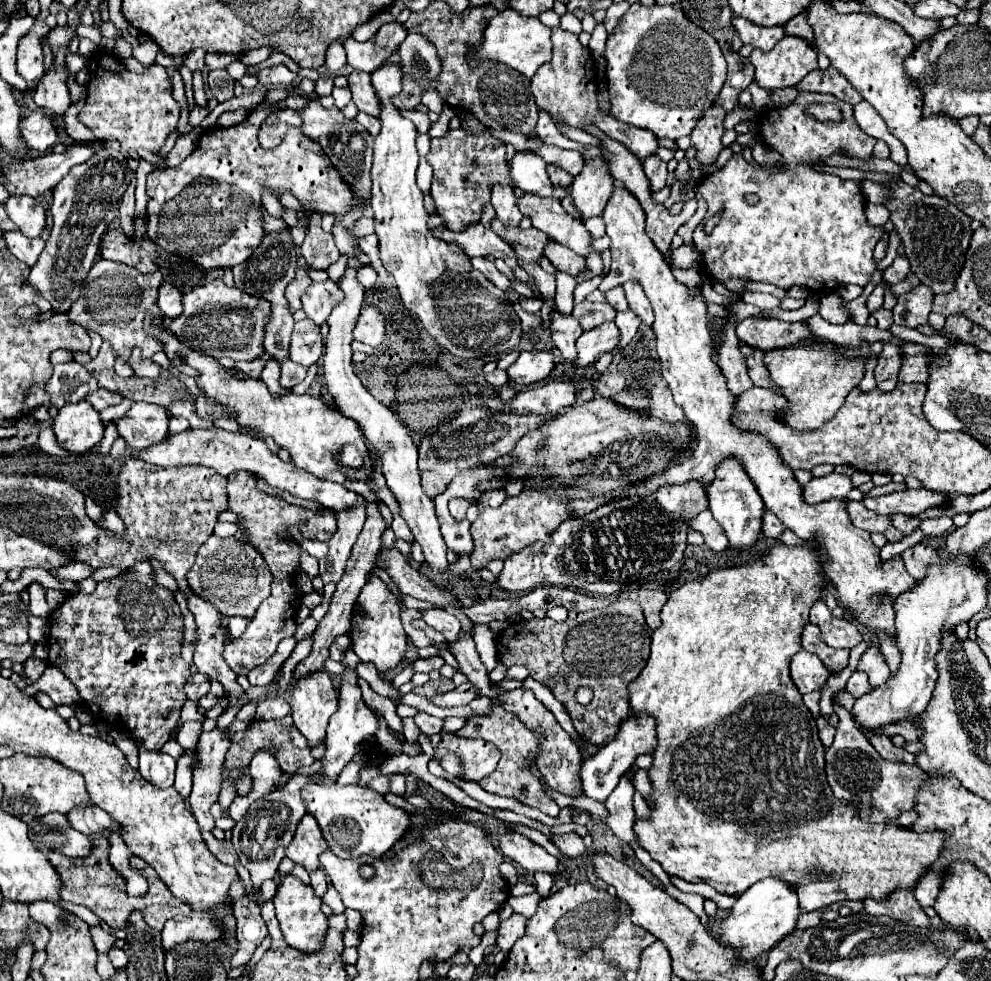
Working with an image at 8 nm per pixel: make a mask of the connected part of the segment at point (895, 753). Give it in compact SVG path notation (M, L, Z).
M872 735L870 737L870 743L874 745L874 749L888 761L894 761L894 763L908 763L908 765L916 765L916 755L908 753L906 749L900 749L896 747L890 739L886 737L878 737L878 735Z

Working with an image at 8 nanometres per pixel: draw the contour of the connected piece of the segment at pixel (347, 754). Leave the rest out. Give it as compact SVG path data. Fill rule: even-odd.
M348 649L346 657L342 659L342 663L348 665L346 673L342 675L342 685L340 685L340 693L338 693L338 711L332 715L330 723L328 723L328 731L326 731L326 753L324 753L324 767L322 773L326 775L326 785L334 783L338 773L346 767L346 763L360 751L358 743L364 741L368 735L374 735L380 727L376 715L366 707L366 703L362 701L362 693L358 687L358 675L354 673L356 665L358 665L358 657L352 649Z

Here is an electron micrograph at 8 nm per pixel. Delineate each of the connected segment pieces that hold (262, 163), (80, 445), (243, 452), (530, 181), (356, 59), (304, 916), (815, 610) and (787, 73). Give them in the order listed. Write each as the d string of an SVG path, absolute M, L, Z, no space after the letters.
M258 105L248 113L248 117L232 127L216 127L210 131L204 131L196 149L176 167L168 169L156 169L148 175L146 181L146 195L148 195L148 207L146 207L146 233L148 237L166 249L168 253L180 255L184 259L192 259L194 263L206 267L206 269L228 269L234 265L244 263L252 251L262 243L266 231L262 227L262 189L268 187L272 195L278 195L278 191L286 189L290 191L300 205L306 211L318 211L328 213L334 217L344 217L348 211L360 205L362 197L356 195L344 179L340 179L340 173L336 167L332 167L332 161L328 155L324 155L322 147L308 139L300 127L292 125L288 127L286 137L276 149L264 149L260 147L258 133L268 119L268 115L280 111L278 105Z
M88 401L66 403L54 419L54 433L66 451L80 455L102 441L104 423Z
M188 429L180 435L174 435L158 445L152 445L144 451L130 451L132 457L154 463L154 465L162 465L162 467L174 467L174 465L206 465L210 469L216 469L220 475L230 475L232 471L238 469L246 469L246 471L254 471L258 477L262 477L270 487L278 487L288 491L290 495L296 495L300 499L310 499L310 501L318 501L320 505L334 509L334 511L344 511L344 507L352 507L352 503L356 501L356 493L348 491L346 487L342 487L340 483L332 483L326 479L318 479L316 475L298 469L292 463L284 463L280 461L278 455L270 453L270 449L266 447L266 443L260 437L252 437L248 433L234 433L234 431L224 431L224 429Z
M516 151L512 157L512 179L522 191L532 191L542 197L562 199L568 193L568 189L552 189L544 159L532 151Z
M395 21L384 24L375 37L367 42L358 42L352 37L348 38L343 43L346 55L348 55L348 65L352 69L372 73L394 51L397 51L406 35L408 33L404 31L404 26Z
M284 875L272 901L276 905L276 917L280 921L280 929L284 933L284 939L292 947L296 947L300 951L316 951L316 949L320 949L320 943L322 943L322 939L326 935L326 929L328 929L328 919L320 911L322 899L314 893L314 889L310 885L306 885L306 883L302 883L294 875Z
M822 597L812 605L810 621L820 627L822 639L830 647L852 649L856 643L862 641L862 635L860 635L858 627L854 625L854 621L852 619L836 619L836 617L832 617L832 613L828 611Z
M786 35L768 53L754 49L750 61L756 67L754 81L762 89L774 91L792 87L800 83L810 71L818 69L818 51L806 39Z

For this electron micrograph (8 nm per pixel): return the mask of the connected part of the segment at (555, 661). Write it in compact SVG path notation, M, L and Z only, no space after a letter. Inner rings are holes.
M618 599L604 609L588 613L572 611L564 623L552 619L510 623L496 635L496 649L498 659L506 669L524 665L530 669L530 677L550 685L554 697L568 709L578 735L584 735L588 743L602 747L618 735L620 725L630 715L628 683L638 677L648 661L650 629L636 601ZM580 687L590 687L594 691L594 701L580 705L576 701L576 691Z

